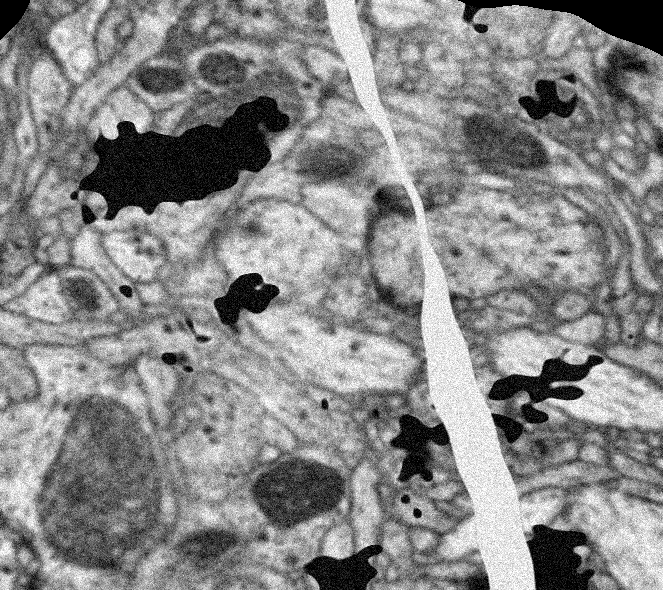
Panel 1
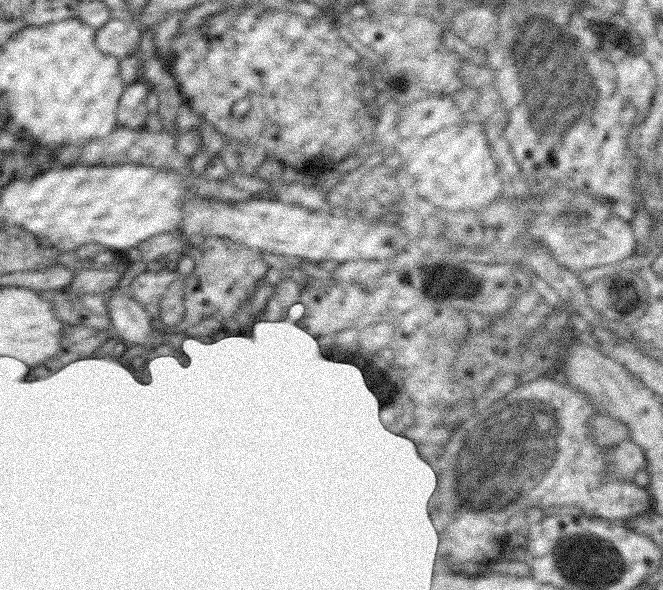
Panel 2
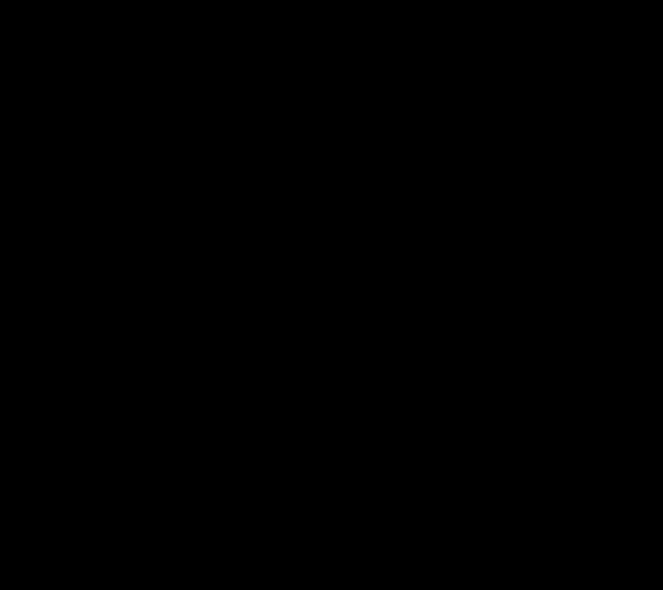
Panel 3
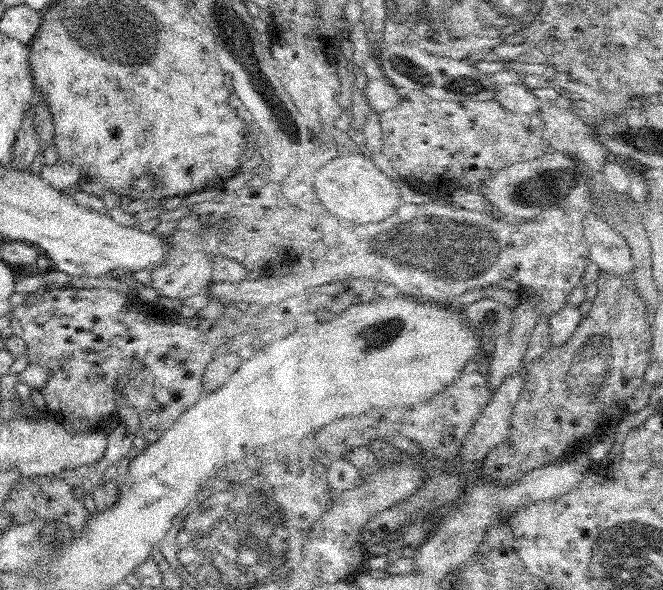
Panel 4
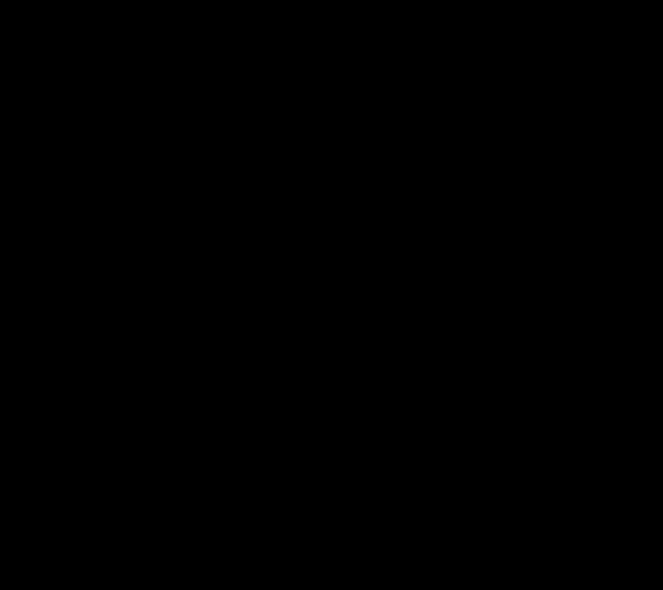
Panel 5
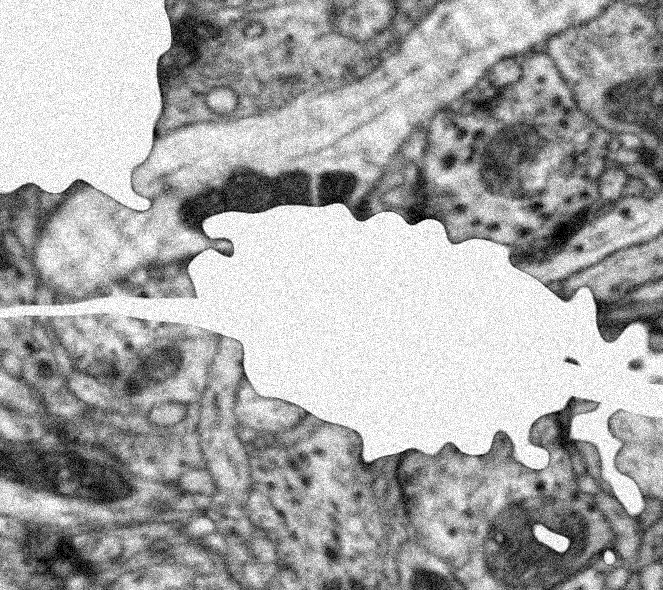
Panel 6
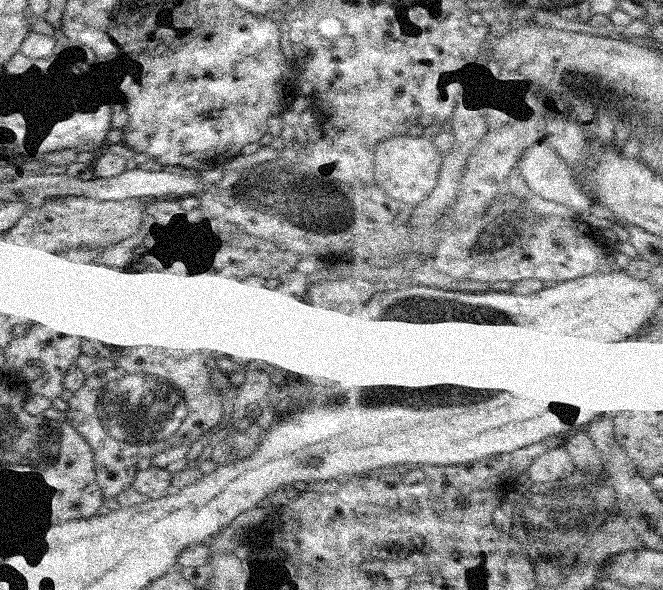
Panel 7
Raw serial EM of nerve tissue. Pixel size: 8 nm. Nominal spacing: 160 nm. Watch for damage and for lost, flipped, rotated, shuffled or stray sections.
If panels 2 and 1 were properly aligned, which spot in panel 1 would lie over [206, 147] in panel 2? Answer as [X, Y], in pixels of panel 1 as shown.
[551, 327]

